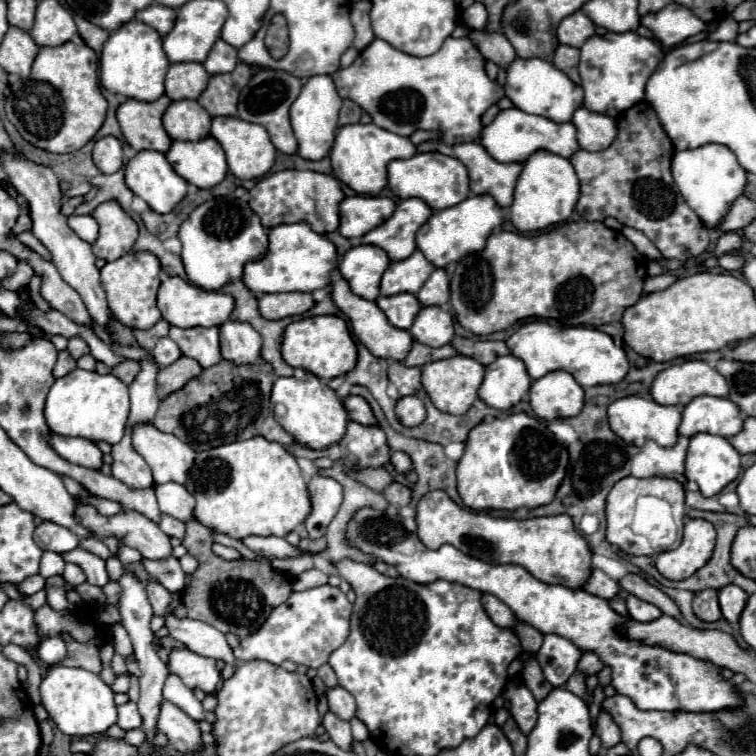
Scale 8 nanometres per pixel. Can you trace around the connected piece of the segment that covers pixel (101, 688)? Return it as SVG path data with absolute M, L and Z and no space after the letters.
M49 666L39 686L41 704L49 712L55 726L67 736L91 736L105 732L117 722L117 706L113 702L113 690L99 678L99 674L71 666Z

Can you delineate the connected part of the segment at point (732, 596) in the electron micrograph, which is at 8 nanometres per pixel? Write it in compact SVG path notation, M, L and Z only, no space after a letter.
M727 584L719 590L719 608L727 622L737 624L737 618L741 616L741 610L745 608L745 598L747 598L747 592L743 592L735 584Z

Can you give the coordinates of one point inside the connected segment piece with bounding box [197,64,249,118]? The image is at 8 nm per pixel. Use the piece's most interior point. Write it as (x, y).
(220, 99)

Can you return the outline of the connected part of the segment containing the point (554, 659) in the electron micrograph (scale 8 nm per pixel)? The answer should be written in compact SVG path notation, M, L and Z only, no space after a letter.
M547 634L543 646L537 652L537 660L543 668L543 674L553 686L563 686L569 680L569 676L577 670L579 658L581 650L577 650L573 642L557 634Z

